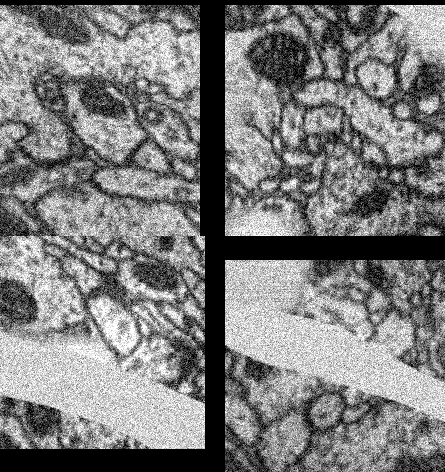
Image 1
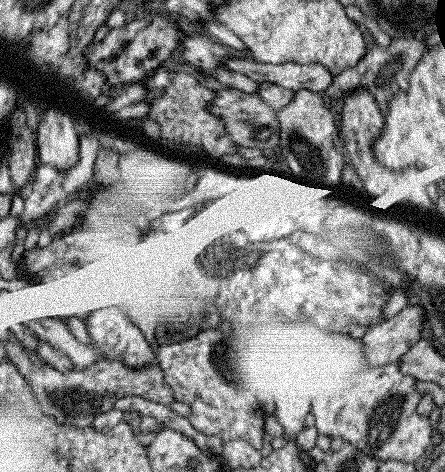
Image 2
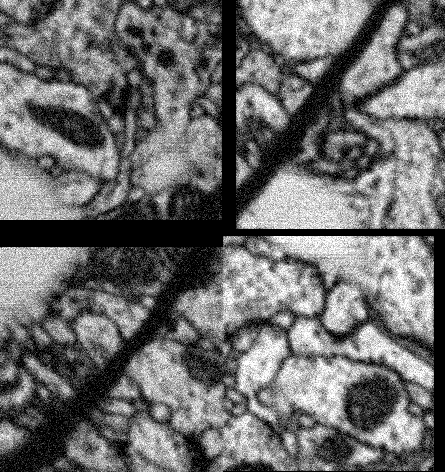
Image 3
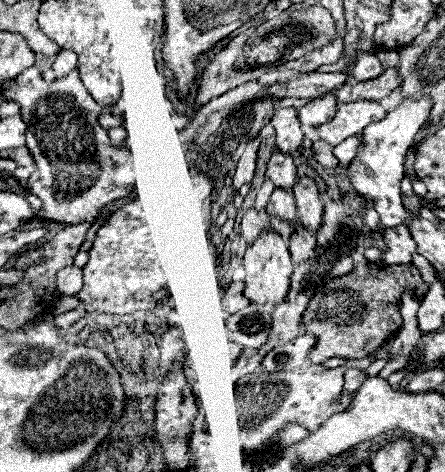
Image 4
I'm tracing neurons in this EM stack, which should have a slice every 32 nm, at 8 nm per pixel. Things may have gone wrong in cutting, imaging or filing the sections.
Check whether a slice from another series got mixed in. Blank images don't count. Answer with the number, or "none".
4

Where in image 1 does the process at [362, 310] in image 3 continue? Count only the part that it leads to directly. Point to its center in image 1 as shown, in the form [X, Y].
[285, 439]

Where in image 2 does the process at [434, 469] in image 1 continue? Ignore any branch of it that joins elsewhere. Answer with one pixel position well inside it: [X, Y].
[258, 283]

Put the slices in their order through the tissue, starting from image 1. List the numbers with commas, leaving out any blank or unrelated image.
1, 2, 3

